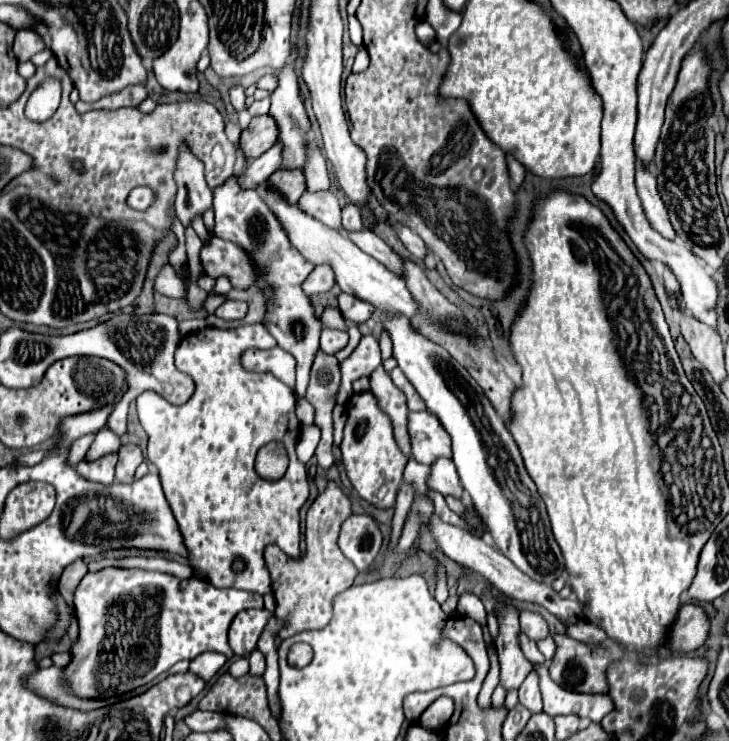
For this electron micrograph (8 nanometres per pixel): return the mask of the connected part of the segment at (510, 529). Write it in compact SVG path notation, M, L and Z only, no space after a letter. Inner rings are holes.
M402 316L388 318L384 320L384 330L390 332L394 342L394 358L400 370L426 402L426 410L430 410L450 434L452 460L456 464L460 484L470 494L478 516L482 516L482 522L494 540L494 546L524 574L532 576L532 580L552 584L564 570L564 556L552 536L544 500L528 476L518 444L508 432L504 420L496 414L484 392L480 392L476 380L468 376L466 368L452 360L444 348L412 330L410 320L404 320Z

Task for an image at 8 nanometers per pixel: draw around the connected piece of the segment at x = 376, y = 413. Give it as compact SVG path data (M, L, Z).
M372 392L354 394L348 402L346 410L346 426L342 440L342 464L346 474L362 500L376 508L392 508L396 500L396 492L402 482L404 468L408 464L408 456L398 448L392 436L392 424L384 412L380 412Z

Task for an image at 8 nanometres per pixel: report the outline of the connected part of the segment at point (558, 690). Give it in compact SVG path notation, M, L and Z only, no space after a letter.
M534 666L540 672L540 690L544 698L544 712L548 716L558 714L576 714L580 718L590 718L600 722L608 712L614 710L610 694L580 694L570 692L550 680L546 666Z

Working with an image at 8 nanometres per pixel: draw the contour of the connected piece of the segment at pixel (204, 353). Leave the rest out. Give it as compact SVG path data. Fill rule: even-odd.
M260 322L244 324L232 330L204 326L202 330L184 336L176 352L178 370L190 374L196 382L192 400L182 406L174 406L152 392L140 394L136 400L140 424L148 434L148 460L160 472L164 494L172 506L184 536L184 544L190 552L190 566L202 570L208 582L216 588L238 588L270 594L270 572L264 562L264 548L268 544L278 544L291 558L300 558L300 508L310 496L310 486L306 466L296 458L294 452L300 434L300 422L294 412L296 394L268 372L258 374L246 370L240 360L244 348L274 346L276 338ZM272 440L284 442L290 456L290 466L284 478L262 480L254 470L254 458L256 452ZM236 558L244 560L244 570L240 572L232 568Z

